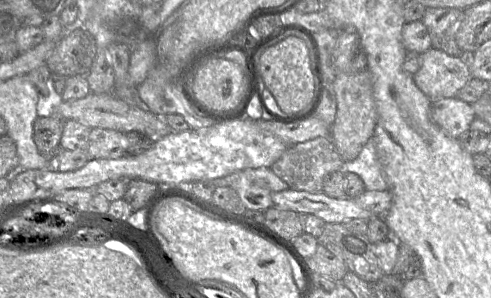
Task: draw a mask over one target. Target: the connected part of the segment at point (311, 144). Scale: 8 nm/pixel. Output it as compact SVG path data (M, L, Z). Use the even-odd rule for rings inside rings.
M320 136L289 146L270 169L290 188L315 193L323 191L325 177L332 172L342 171L344 163L329 136Z

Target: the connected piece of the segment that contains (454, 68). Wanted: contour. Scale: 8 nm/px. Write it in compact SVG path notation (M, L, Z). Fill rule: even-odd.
M431 47L421 54L421 66L413 75L417 87L432 100L454 98L472 78L468 56L452 56Z

